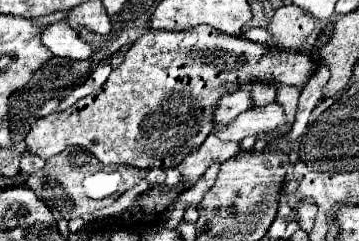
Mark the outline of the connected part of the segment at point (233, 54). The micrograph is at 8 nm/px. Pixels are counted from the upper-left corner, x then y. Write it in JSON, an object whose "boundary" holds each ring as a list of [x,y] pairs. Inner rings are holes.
{"boundary":[[[199,26],[183,32],[145,32],[125,54],[125,62],[113,70],[107,82],[91,92],[89,96],[77,100],[71,108],[53,112],[45,118],[39,118],[25,142],[29,152],[41,156],[43,160],[59,154],[65,146],[79,144],[93,152],[103,164],[129,164],[135,168],[169,168],[181,162],[189,152],[197,150],[213,128],[213,110],[215,102],[227,94],[223,84],[237,82],[241,88],[253,80],[271,80],[277,86],[295,84],[303,88],[313,74],[313,62],[307,54],[301,52],[277,52],[271,54],[267,46],[249,42],[237,36],[223,36],[215,28]]]}

